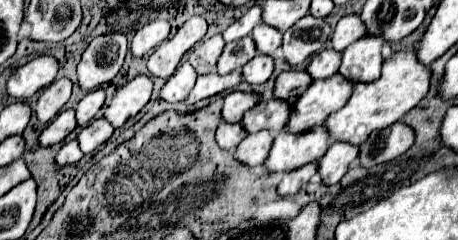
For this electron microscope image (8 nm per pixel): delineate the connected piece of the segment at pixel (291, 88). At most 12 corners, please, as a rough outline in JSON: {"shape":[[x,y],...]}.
{"shape":[[306,70],[276,78],[274,96],[290,102],[310,84]]}

